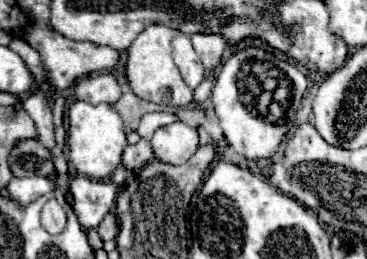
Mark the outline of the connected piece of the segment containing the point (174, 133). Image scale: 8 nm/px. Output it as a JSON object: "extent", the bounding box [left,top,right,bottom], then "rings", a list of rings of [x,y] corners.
{"extent":[151,122,197,164],"rings":[[[173,122],[171,126],[159,128],[151,138],[155,160],[165,164],[185,164],[197,150],[197,146],[197,130],[183,122]]]}

